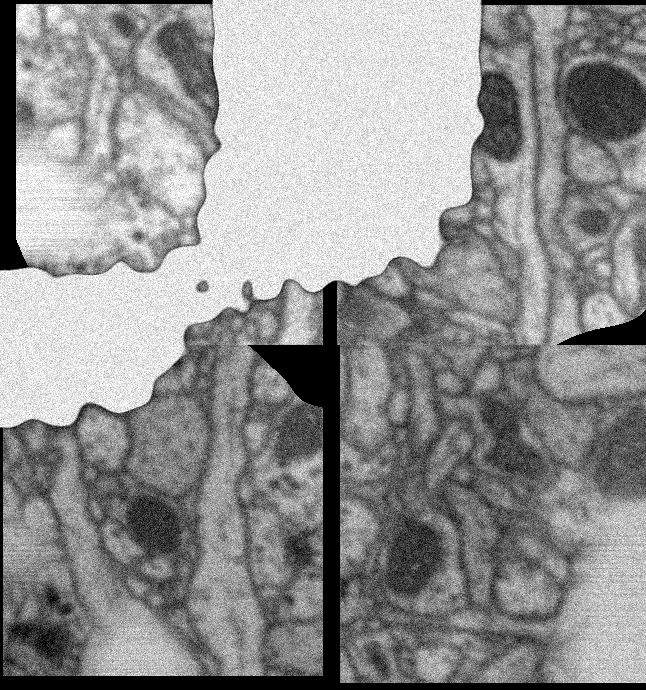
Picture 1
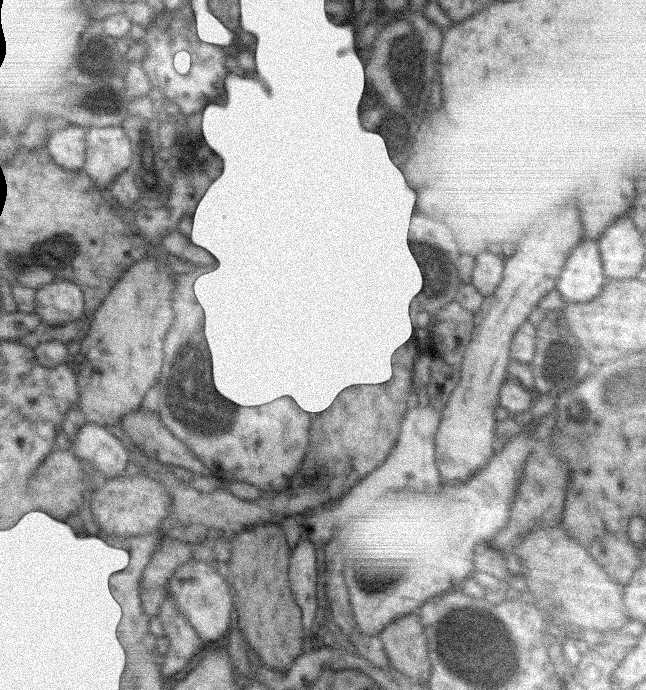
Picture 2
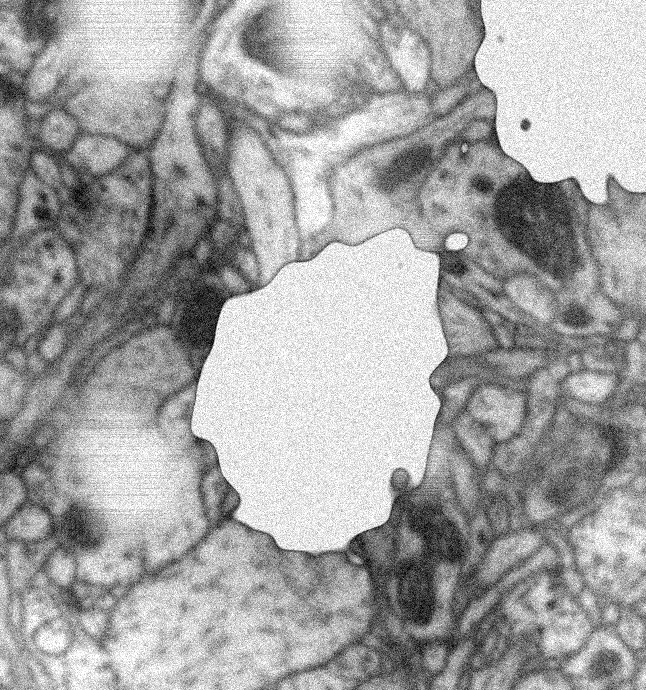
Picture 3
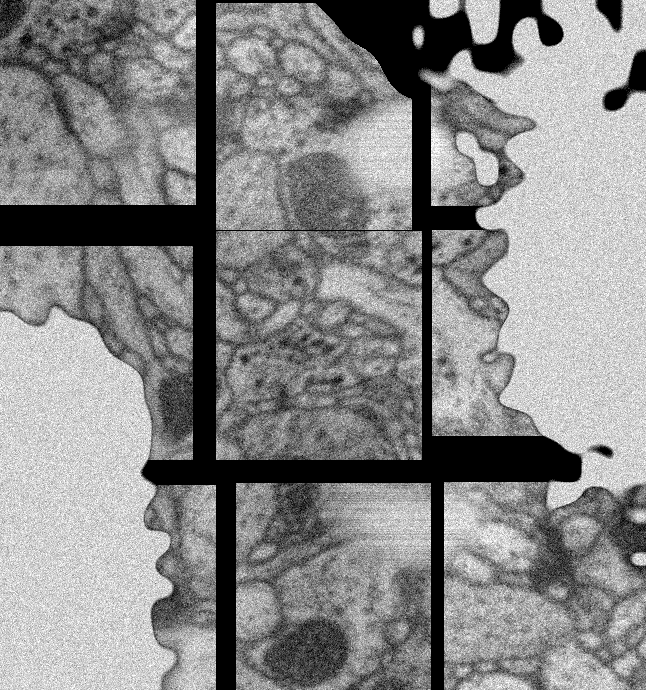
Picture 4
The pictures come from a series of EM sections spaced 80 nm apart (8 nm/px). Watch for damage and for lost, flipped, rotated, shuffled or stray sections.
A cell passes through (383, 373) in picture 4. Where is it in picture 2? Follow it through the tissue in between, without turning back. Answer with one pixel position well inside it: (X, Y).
(463, 439)

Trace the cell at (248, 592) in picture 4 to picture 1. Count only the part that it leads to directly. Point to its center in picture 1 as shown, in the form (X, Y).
(206, 21)

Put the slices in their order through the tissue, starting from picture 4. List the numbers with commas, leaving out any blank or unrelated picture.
4, 2, 3, 1

